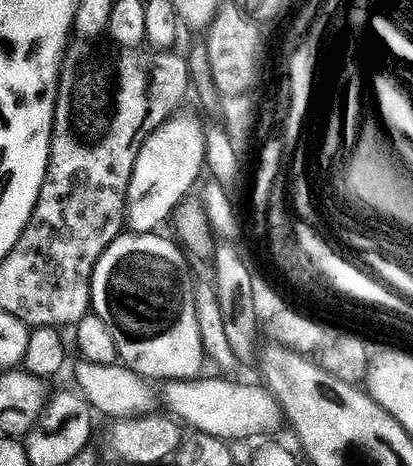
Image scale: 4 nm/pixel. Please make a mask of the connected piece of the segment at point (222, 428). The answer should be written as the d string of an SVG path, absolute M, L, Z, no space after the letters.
M218 378L173 383L174 390L167 394L166 400L185 425L190 424L200 430L199 433L225 442L246 440L259 433L270 434L279 430L280 403L273 393L256 386L242 386L228 381L231 380L228 378Z

